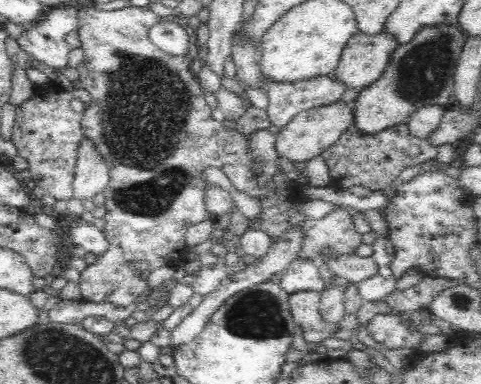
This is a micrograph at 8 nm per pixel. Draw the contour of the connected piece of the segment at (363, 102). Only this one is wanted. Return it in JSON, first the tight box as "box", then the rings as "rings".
{"box":[352,24,464,136],"rings":[[[452,24],[420,31],[410,43],[396,47],[382,74],[363,88],[353,102],[352,128],[363,136],[374,136],[386,128],[407,123],[418,108],[443,108],[453,97],[455,66],[464,43],[456,24]]]}

